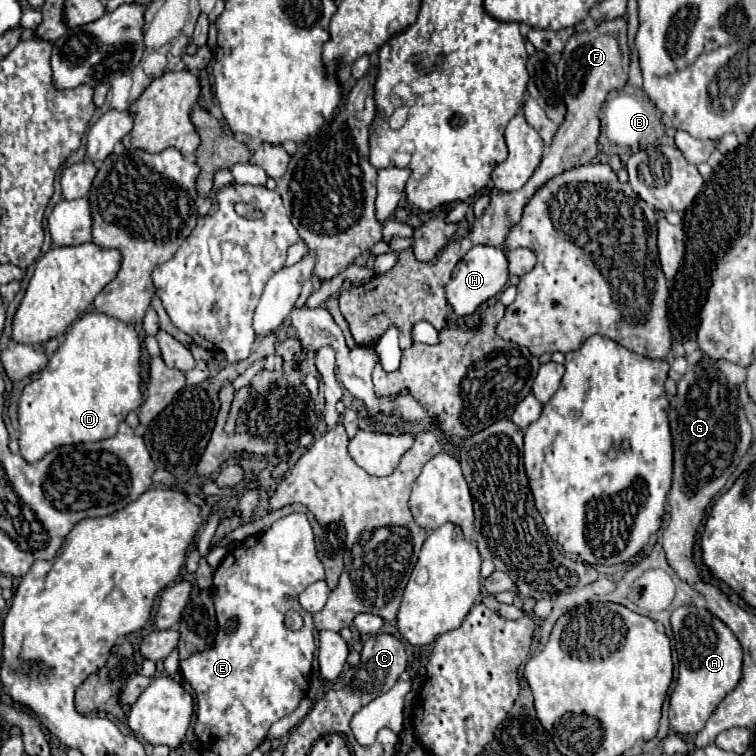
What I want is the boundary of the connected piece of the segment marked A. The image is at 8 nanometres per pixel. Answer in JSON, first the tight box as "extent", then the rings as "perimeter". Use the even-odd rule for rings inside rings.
{"extent":[669,606,743,736],"perimeter":[[[681,606],[671,614],[675,632],[675,650],[679,656],[679,680],[669,700],[671,730],[679,736],[701,732],[721,704],[721,700],[741,682],[743,652],[735,634],[709,610],[699,606]]]}

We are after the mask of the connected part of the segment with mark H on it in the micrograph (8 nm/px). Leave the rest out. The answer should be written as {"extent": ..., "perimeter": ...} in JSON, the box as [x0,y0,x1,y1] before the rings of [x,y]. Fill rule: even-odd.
{"extent":[445,246,507,318],"perimeter":[[[473,246],[463,260],[455,266],[453,274],[451,274],[451,282],[445,286],[445,296],[449,306],[453,308],[453,312],[459,318],[471,316],[475,314],[475,310],[487,302],[489,298],[493,298],[495,294],[499,294],[505,284],[507,284],[507,258],[505,252],[501,248],[493,248],[493,246]]]}

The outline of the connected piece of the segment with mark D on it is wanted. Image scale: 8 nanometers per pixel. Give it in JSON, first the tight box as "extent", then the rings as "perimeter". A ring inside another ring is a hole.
{"extent":[19,312,143,462],"perimeter":[[[103,312],[83,314],[65,332],[65,342],[39,372],[39,376],[29,382],[19,400],[19,454],[27,462],[41,460],[47,452],[79,442],[97,442],[111,438],[125,416],[143,404],[141,392],[141,338],[133,324],[121,322]]]}

